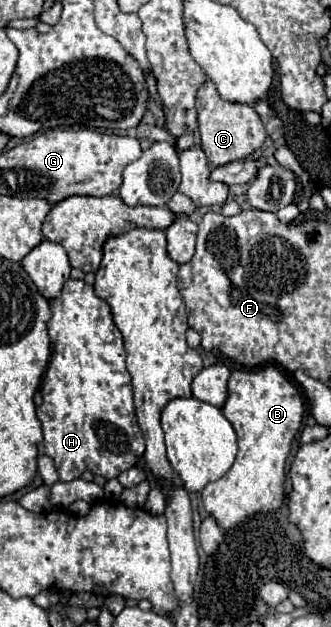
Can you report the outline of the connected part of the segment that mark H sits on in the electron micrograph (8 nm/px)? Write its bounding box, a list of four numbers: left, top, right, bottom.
[37,279,145,483]

